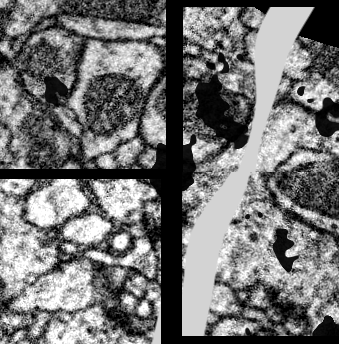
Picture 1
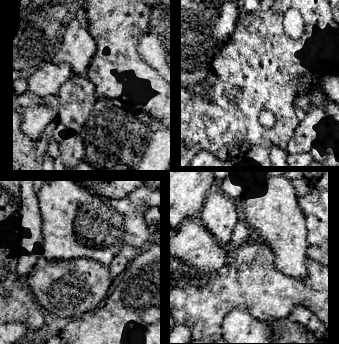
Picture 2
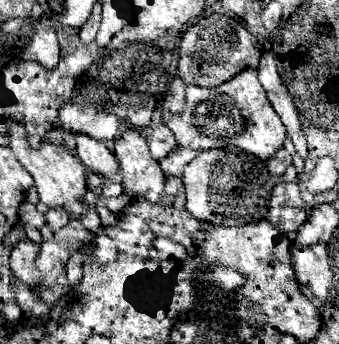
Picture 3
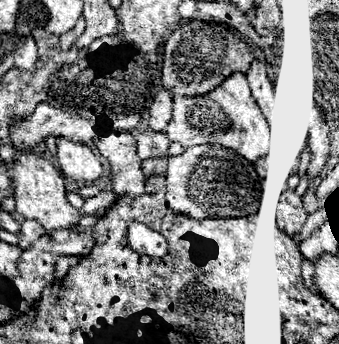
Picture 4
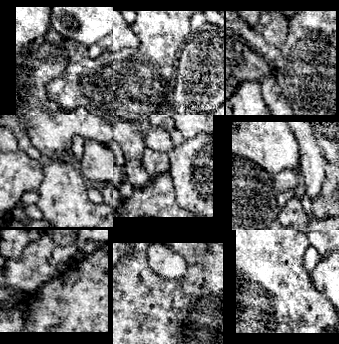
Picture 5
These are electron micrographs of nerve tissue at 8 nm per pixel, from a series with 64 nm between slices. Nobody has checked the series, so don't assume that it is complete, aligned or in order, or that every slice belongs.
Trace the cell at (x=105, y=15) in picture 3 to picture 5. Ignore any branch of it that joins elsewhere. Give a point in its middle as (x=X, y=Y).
(x=114, y=33)

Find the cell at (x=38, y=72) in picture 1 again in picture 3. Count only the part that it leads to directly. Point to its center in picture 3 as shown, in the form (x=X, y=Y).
(x=219, y=46)

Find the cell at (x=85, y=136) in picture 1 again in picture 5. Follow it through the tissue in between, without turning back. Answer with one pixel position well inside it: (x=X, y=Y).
(x=251, y=126)

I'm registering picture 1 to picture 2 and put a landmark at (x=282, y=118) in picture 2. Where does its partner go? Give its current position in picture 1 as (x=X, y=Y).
(x=239, y=274)

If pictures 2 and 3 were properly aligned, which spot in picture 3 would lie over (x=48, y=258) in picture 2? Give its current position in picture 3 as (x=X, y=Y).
(x=248, y=66)

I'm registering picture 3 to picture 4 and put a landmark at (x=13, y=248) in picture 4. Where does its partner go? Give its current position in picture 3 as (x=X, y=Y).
(x=31, y=243)

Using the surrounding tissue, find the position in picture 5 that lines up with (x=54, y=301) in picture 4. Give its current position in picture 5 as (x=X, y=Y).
(x=62, y=290)

